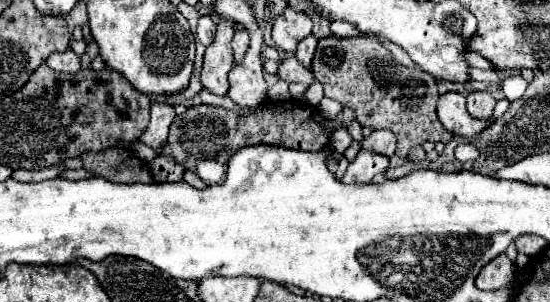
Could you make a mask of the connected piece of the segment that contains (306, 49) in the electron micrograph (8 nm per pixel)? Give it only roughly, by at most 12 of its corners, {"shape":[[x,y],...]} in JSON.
{"shape":[[307,36],[295,48],[295,58],[311,70],[317,46],[315,36]]}

